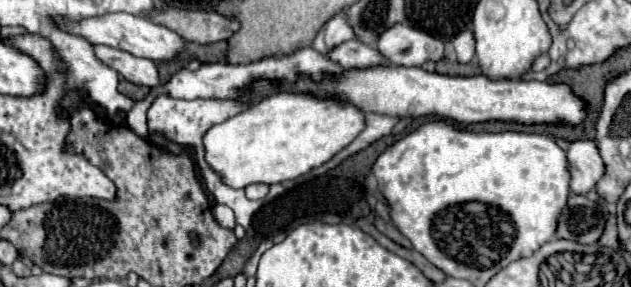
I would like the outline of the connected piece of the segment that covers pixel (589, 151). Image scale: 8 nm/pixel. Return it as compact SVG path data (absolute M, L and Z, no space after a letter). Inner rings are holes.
M574 141L570 143L568 169L570 169L570 189L576 195L586 195L594 191L598 179L604 175L604 163L594 141Z

